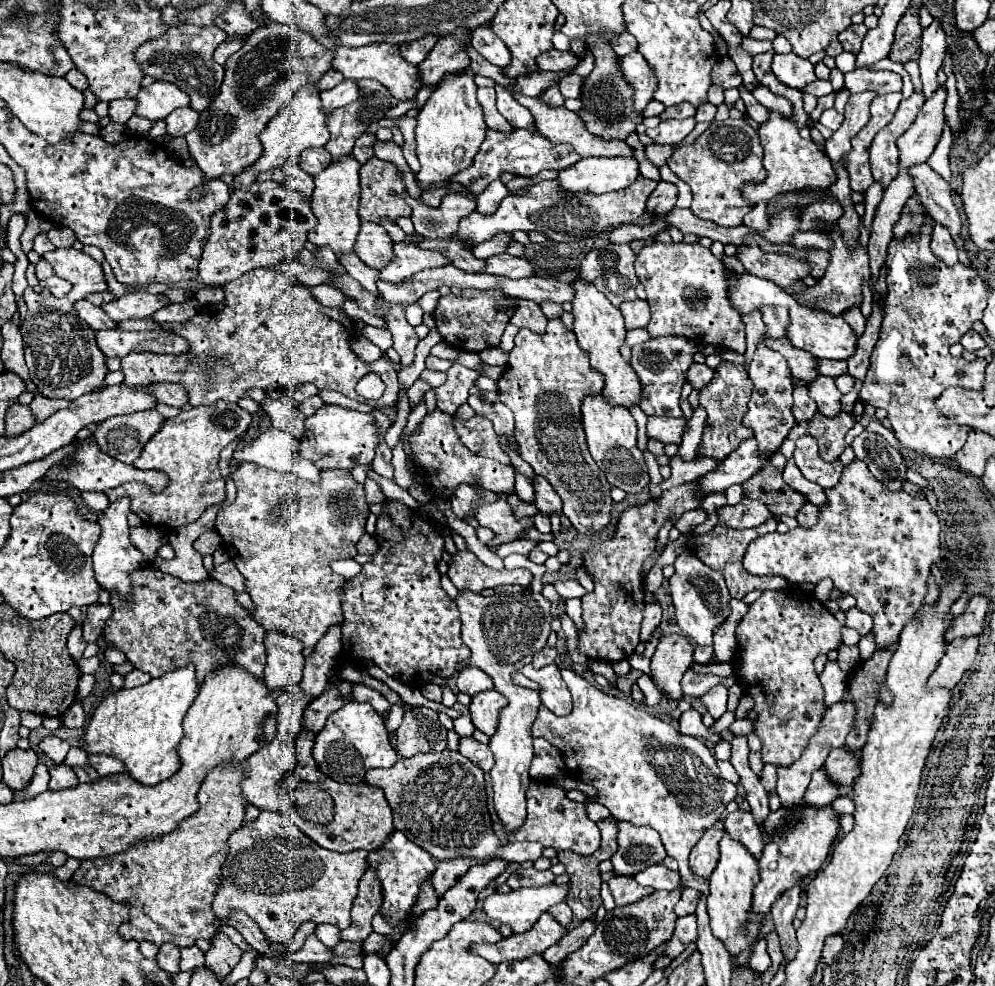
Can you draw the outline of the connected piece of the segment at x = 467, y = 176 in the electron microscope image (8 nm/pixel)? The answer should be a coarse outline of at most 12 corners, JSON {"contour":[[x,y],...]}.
{"contour":[[489,130],[451,180],[477,196],[501,172],[565,170],[581,156],[539,132]]}

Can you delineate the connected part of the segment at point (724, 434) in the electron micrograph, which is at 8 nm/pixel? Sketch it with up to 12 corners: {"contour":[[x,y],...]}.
{"contour":[[723,362],[699,402],[701,456],[725,460],[751,438],[741,420],[753,392],[747,370]]}

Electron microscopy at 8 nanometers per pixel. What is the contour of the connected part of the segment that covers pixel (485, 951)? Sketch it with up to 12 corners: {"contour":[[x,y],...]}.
{"contour":[[541,914],[531,930],[471,952],[493,964],[543,954],[567,928]]}

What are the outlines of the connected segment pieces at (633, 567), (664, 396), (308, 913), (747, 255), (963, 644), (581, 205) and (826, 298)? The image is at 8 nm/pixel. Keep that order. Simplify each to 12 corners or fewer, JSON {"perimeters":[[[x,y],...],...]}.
{"perimeters":[[[685,482],[621,512],[585,552],[587,658],[617,662],[639,644],[641,568],[667,518],[705,498]],[[679,336],[633,346],[647,416],[683,418],[685,374],[701,346]],[[283,814],[231,834],[213,910],[269,942],[349,926],[367,852],[315,846]],[[747,242],[737,258],[749,274],[783,290],[809,274],[807,264]],[[979,636],[949,644],[931,686],[955,688],[973,668]],[[639,176],[609,194],[567,192],[557,180],[505,196],[497,212],[459,222],[455,240],[541,232],[597,238],[645,212],[657,182]],[[819,222],[833,242],[815,286],[795,292],[801,306],[841,316],[863,304],[869,256],[843,230]]]}

